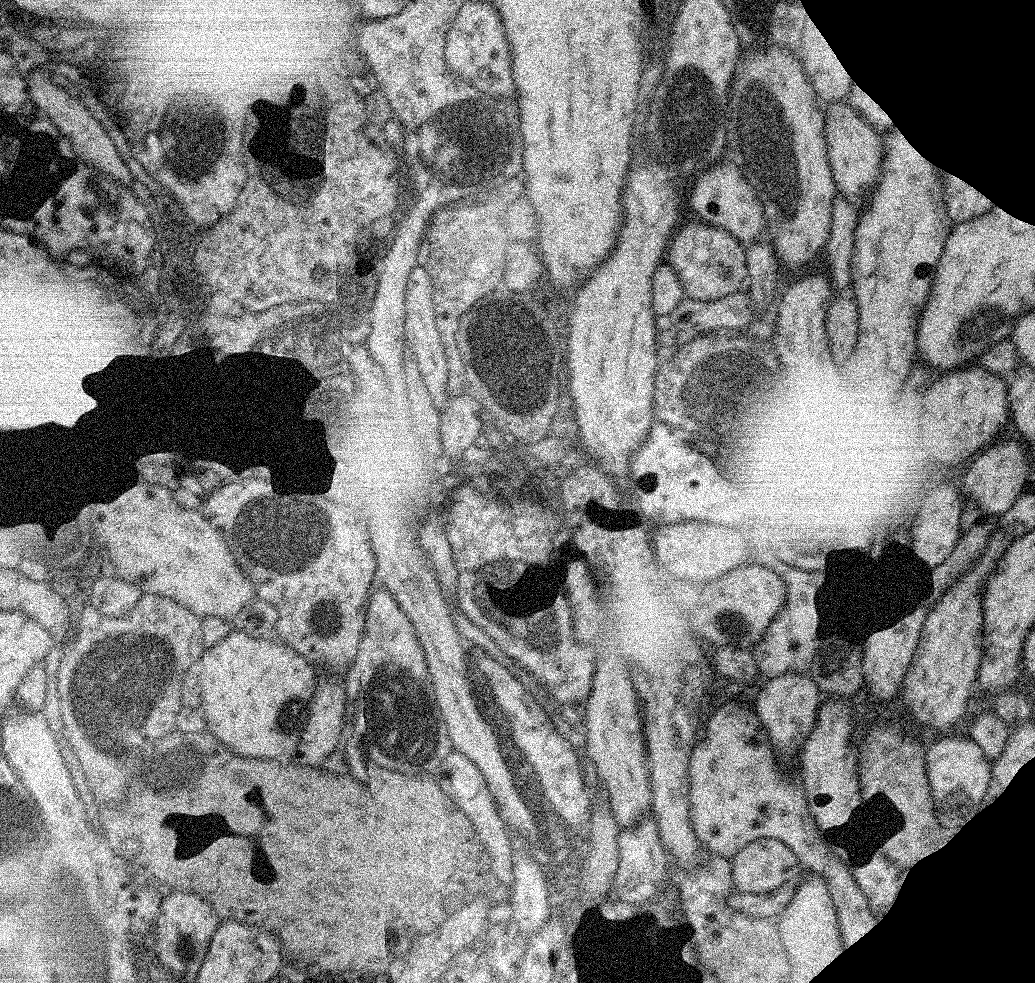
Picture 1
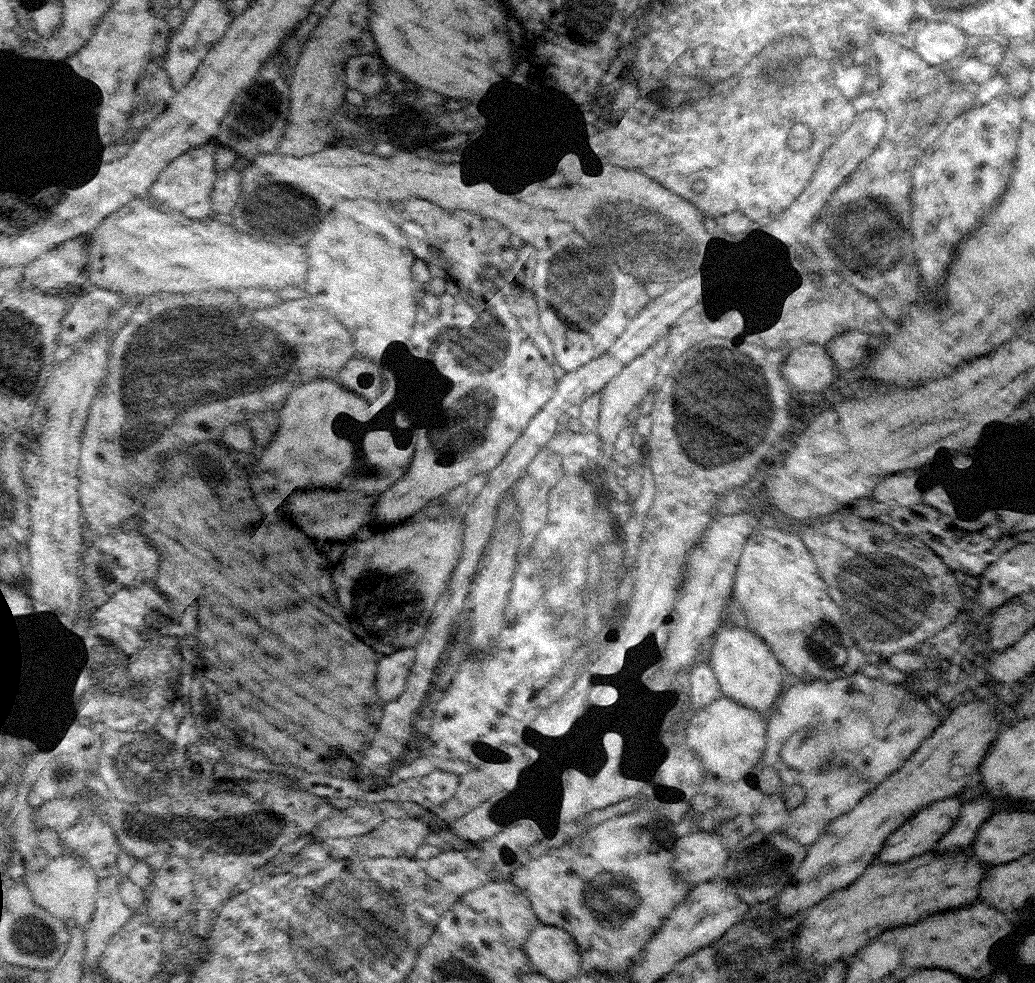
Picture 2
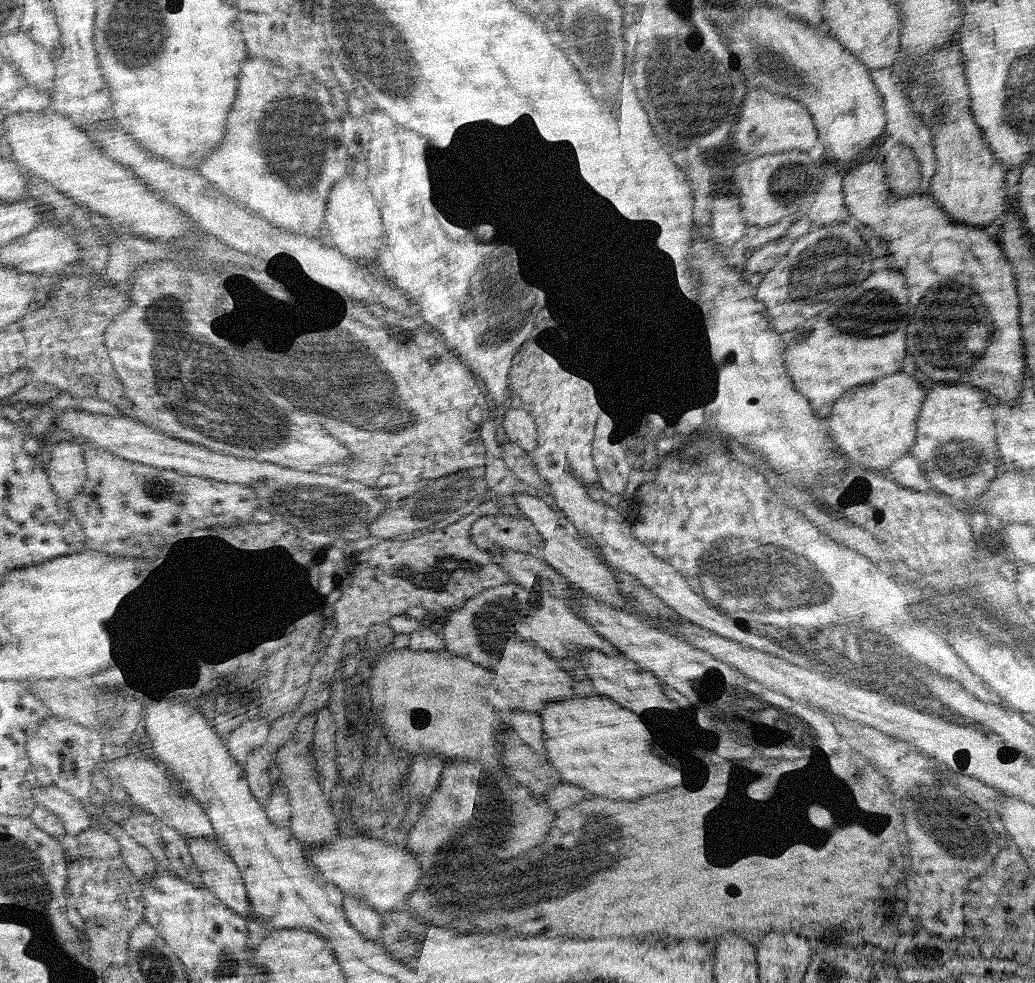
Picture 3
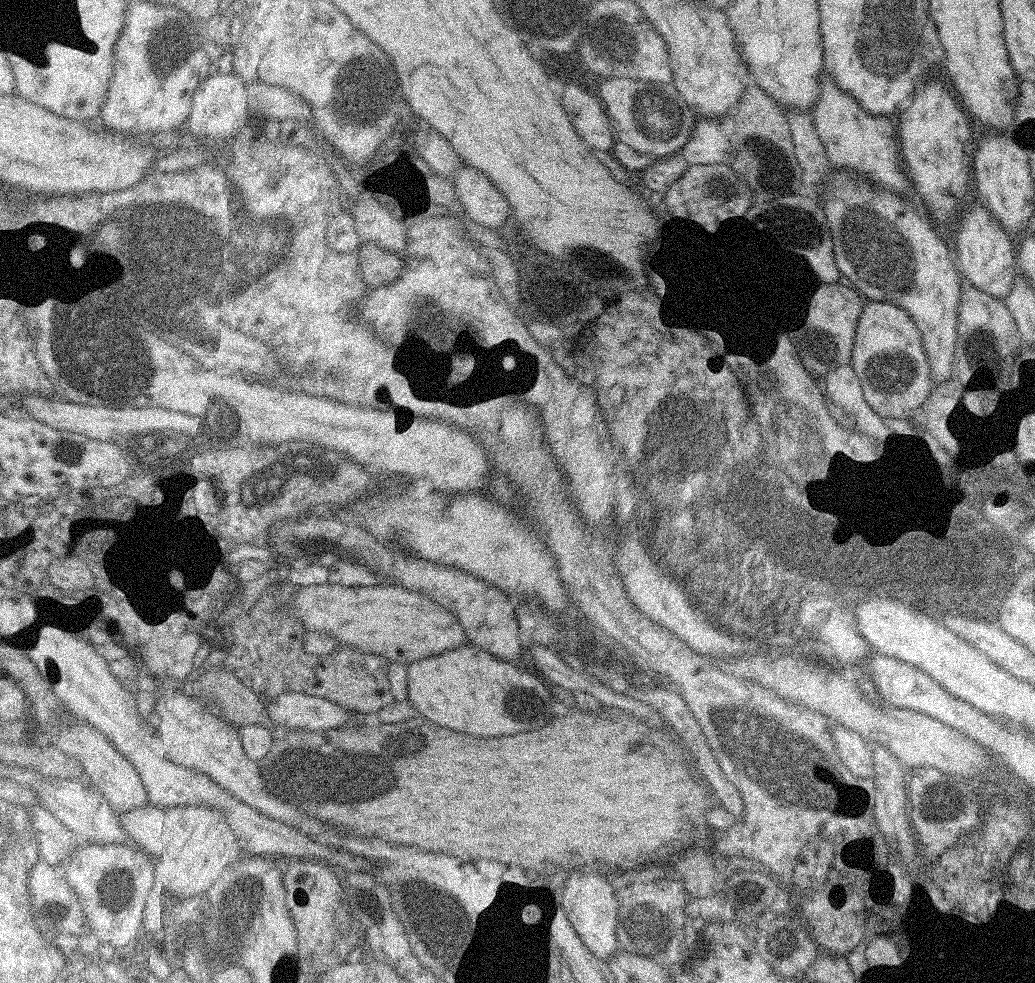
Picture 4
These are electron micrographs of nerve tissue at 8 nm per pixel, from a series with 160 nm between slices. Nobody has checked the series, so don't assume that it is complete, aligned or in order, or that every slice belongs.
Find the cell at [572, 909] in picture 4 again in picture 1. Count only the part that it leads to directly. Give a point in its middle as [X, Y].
[241, 957]

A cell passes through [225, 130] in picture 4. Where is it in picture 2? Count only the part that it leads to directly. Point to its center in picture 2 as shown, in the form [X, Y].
[937, 43]

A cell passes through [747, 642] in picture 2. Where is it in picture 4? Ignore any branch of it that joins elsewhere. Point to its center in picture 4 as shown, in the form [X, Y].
[818, 322]

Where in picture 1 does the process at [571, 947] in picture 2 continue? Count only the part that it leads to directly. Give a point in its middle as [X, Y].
[765, 864]

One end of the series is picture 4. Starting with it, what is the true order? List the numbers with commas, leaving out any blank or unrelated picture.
4, 3, 1, 2

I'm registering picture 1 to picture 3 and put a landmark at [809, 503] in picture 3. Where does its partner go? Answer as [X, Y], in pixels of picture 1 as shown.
[603, 579]

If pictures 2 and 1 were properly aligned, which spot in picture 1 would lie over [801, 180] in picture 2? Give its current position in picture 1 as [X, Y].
[381, 158]

